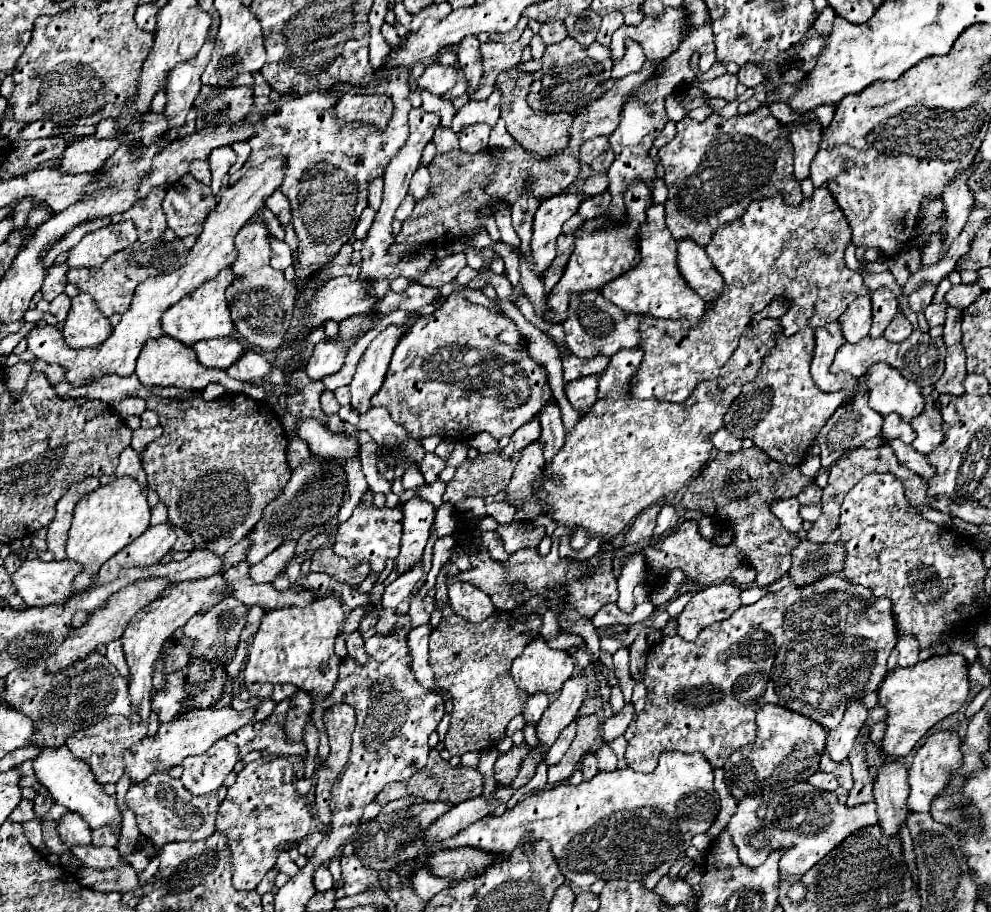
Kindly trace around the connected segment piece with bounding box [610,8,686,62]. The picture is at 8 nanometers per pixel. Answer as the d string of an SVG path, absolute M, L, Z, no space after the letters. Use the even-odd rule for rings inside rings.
M666 8L660 18L644 18L640 26L620 26L612 36L610 56L620 60L626 40L634 40L644 48L646 60L662 62L678 48L684 24L684 8Z

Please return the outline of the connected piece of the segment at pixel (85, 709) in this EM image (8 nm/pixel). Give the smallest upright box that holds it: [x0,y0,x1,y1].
[2,652,138,748]

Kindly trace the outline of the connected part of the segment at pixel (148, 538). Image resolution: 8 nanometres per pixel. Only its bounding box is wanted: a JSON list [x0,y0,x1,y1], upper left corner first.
[92,522,176,586]

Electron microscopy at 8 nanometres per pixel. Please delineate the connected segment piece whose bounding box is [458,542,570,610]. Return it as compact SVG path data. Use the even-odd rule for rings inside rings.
M558 542L552 544L552 552L548 556L540 556L538 550L534 550L534 548L522 548L516 554L512 554L506 562L496 562L490 558L488 548L484 548L482 544L480 546L474 544L472 552L470 552L470 568L466 572L458 572L458 578L462 582L468 582L468 584L480 588L482 592L486 592L492 598L496 608L512 610L518 606L518 602L522 602L522 598L512 596L512 584L524 584L530 592L542 592L548 584L554 584L558 580L564 582L570 558L558 560L558 554L556 554L558 550L554 546L558 546Z

